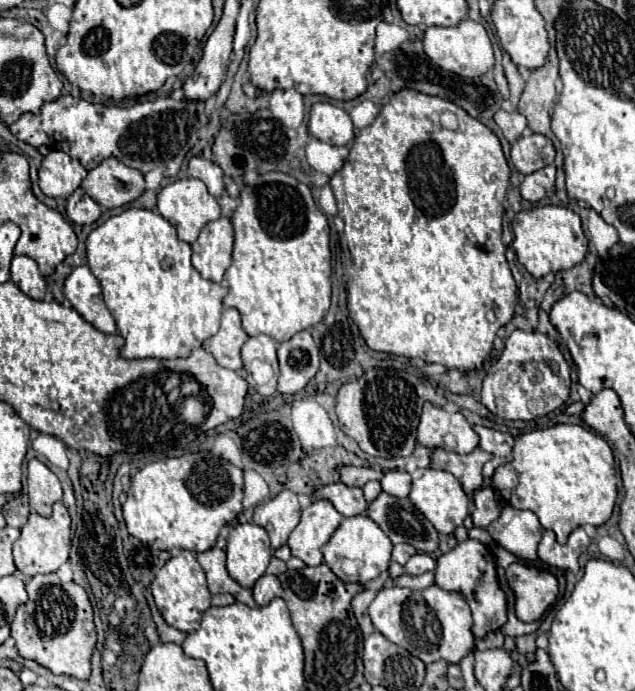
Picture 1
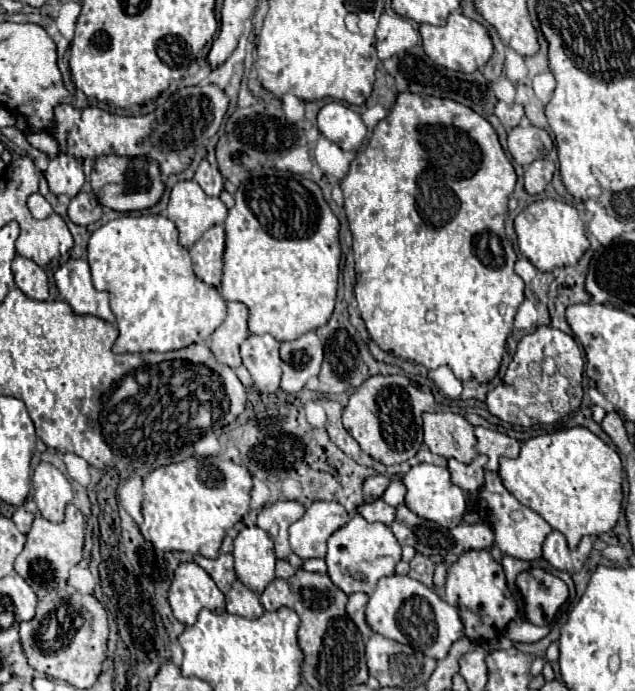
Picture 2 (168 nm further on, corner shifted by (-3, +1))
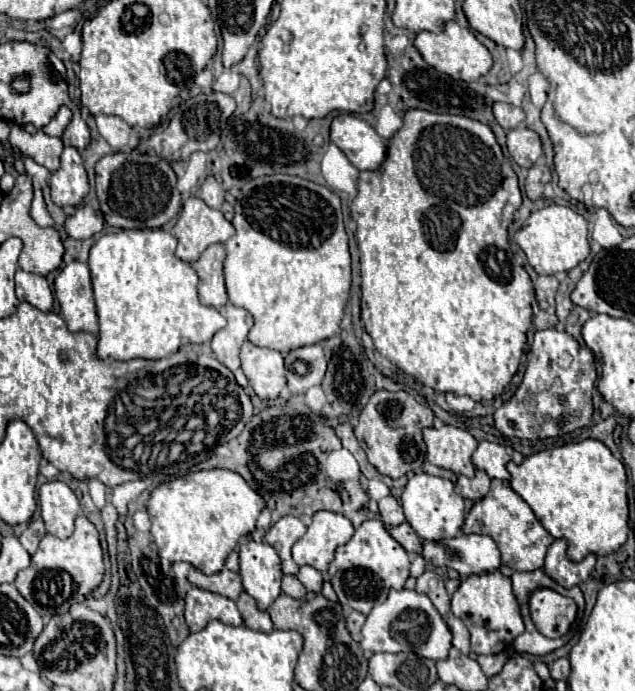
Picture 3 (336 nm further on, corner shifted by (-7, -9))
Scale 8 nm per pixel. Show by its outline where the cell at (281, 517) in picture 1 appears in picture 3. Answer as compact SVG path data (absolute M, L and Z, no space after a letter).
M282 516L276 524L270 526L270 530L264 536L264 542L270 544L278 552L278 556L282 560L282 572L284 574L298 574L298 564L292 560L290 550L292 550L294 542L300 536L304 536L304 532L306 532L306 526L302 524L300 518Z

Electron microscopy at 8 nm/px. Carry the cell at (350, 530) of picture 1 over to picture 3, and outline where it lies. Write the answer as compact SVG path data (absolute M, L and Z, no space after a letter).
M366 520L356 528L354 536L346 544L336 548L326 576L336 590L340 604L368 614L374 604L386 600L390 588L404 588L410 576L410 560L406 550L386 532L382 520Z

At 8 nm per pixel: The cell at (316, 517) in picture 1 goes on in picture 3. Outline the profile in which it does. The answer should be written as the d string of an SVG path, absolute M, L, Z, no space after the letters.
M316 512L308 532L294 544L292 556L304 566L312 566L320 572L328 570L328 564L334 560L334 550L340 544L346 544L354 534L352 522L336 512Z

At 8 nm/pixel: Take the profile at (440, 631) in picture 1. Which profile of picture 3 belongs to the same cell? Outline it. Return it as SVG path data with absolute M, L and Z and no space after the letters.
M402 588L390 590L386 602L372 608L366 624L362 626L360 646L372 652L414 652L422 658L438 662L446 660L448 650L452 648L452 632L426 594Z

